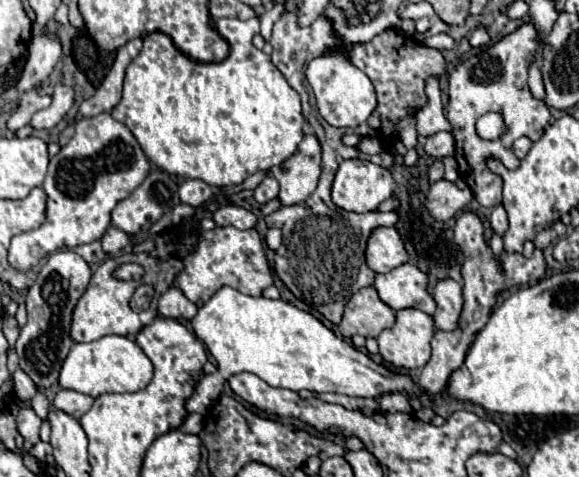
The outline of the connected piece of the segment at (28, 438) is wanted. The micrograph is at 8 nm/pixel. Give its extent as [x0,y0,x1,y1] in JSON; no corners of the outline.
[17,407,41,449]

